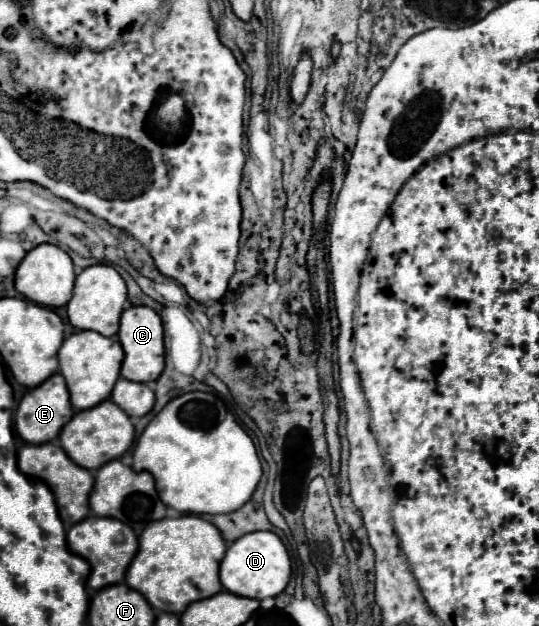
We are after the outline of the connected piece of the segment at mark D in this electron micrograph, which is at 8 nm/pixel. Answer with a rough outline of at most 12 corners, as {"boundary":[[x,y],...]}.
{"boundary":[[273,532],[235,540],[219,566],[231,594],[285,590],[291,560]]}

